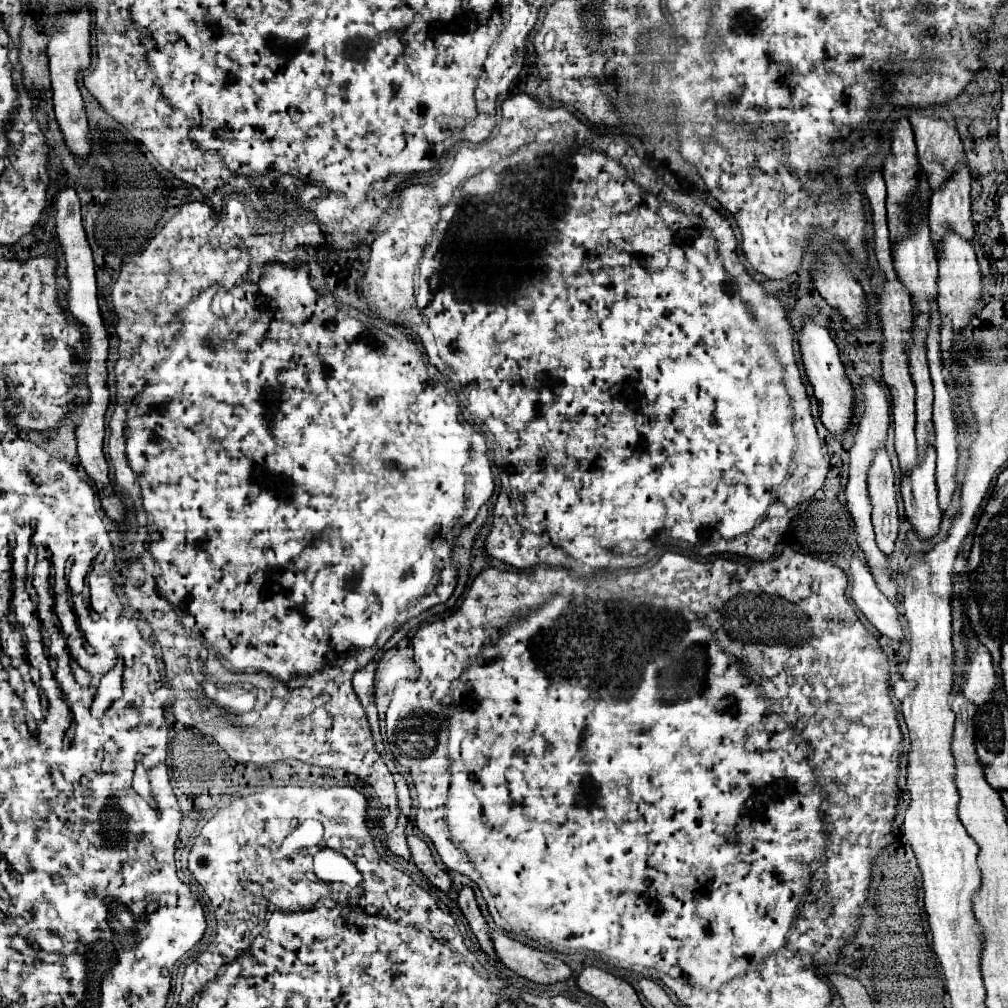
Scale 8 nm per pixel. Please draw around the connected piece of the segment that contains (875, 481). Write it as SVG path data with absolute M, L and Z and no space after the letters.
M880 450L868 474L868 492L872 500L872 524L876 532L876 544L884 554L894 552L898 538L898 508L894 490L894 472L886 450Z

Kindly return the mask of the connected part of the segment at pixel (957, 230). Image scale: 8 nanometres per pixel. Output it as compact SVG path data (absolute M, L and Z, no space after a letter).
M960 166L956 174L930 196L928 224L932 226L932 242L940 242L944 226L954 234L974 240L974 222L970 216L970 174L966 166Z

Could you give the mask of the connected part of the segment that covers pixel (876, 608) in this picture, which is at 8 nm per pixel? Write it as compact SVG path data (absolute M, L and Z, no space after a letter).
M854 558L850 562L852 570L852 600L862 610L862 614L870 620L870 624L884 636L902 642L904 630L900 624L898 610L890 604L890 600L878 590L868 566L864 560Z

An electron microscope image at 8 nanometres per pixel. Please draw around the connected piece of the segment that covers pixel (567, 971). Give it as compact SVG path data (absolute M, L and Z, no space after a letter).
M492 932L492 942L500 962L522 978L528 978L538 984L554 984L564 982L572 976L572 968L562 960L554 958L550 952L534 950L504 936L502 932Z

